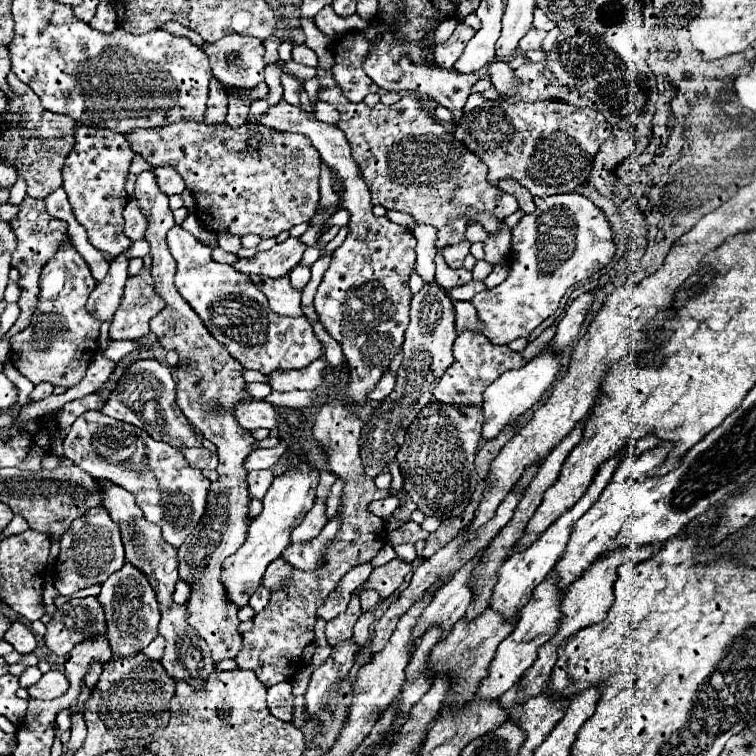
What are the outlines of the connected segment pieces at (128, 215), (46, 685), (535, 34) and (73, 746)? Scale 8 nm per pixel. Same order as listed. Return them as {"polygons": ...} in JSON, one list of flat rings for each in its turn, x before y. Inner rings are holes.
{"polygons":[[[129,200,125,210,123,210,123,218,125,218,125,234,135,242,141,240,145,236,145,228,149,226,149,220,145,220,145,216,141,216,141,208,137,208,137,200]],[[49,670,47,674,41,676,41,680,33,686,27,688,31,698,41,698,41,700,53,700,57,696,61,696,65,690,69,688,67,678,63,676,63,672,57,670]],[[531,28,531,32,519,40,519,50,527,52,527,50,539,50,541,48,541,42,543,38,547,36,545,30,537,30,537,28]],[[75,710,71,722,73,722,73,726,71,726,71,738,69,738,67,750,77,752,77,748,81,748,81,744,83,744,83,740,85,740,87,728,85,728,85,722,83,722,83,714,81,714,79,710]]]}

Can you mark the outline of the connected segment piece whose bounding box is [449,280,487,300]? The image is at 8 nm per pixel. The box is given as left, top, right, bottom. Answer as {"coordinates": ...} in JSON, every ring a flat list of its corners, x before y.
{"coordinates":[[471,280,471,282,467,282,465,286,459,286,459,288,451,290,449,296,451,296,453,300,471,300,477,292,483,292,485,288,487,288,487,286,485,286,483,282,475,282,475,280]]}

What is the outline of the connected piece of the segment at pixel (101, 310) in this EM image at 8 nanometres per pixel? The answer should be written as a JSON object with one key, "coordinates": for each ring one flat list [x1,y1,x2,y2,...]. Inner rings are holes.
{"coordinates":[[121,252,121,256,113,258,105,280,99,282,97,288,91,292,87,300,87,310,93,312,99,320,111,320,111,316,115,314,123,296,127,268,129,268,129,254]]}

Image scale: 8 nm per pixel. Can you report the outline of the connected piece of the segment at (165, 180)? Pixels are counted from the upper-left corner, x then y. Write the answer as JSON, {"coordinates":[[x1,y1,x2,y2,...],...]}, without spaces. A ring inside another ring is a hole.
{"coordinates":[[159,166,153,170,155,176,157,176,157,182,159,182,159,188,171,196,171,194,181,194,185,190,185,182,181,178,181,174,171,168,171,166]]}

